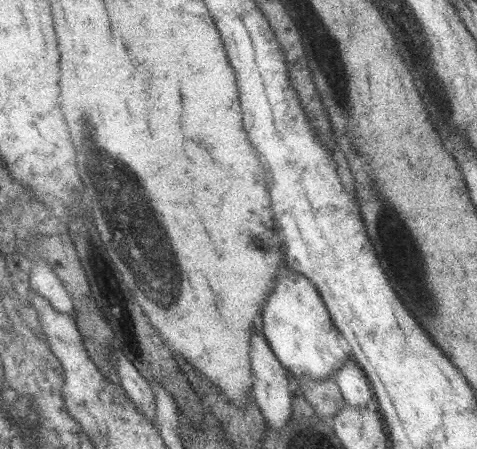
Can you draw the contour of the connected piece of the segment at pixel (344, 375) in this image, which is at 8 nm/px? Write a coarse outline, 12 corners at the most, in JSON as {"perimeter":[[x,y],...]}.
{"perimeter":[[347,360],[334,377],[345,404],[375,405],[370,381]]}

